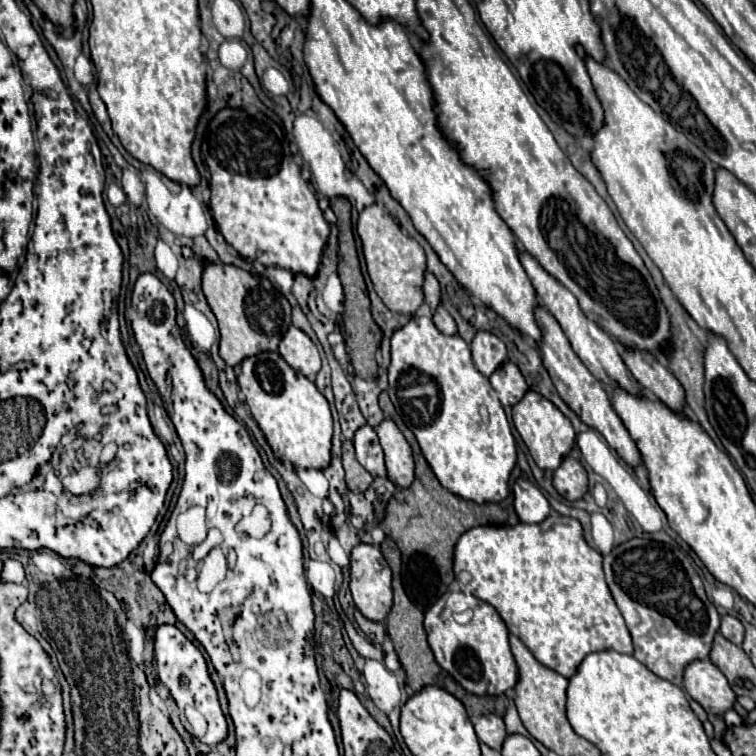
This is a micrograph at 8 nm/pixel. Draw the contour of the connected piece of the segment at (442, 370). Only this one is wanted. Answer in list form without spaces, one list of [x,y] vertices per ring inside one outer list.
[[[411,316],[411,320],[391,336],[391,364],[389,364],[389,398],[399,410],[405,426],[415,434],[425,460],[435,472],[437,480],[453,494],[473,502],[499,502],[509,494],[509,476],[517,460],[515,438],[507,416],[499,404],[489,378],[483,376],[473,360],[469,344],[459,336],[439,332],[431,318]]]

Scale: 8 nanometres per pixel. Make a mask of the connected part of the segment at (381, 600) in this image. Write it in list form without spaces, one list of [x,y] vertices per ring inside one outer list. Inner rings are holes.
[[[359,544],[355,550],[351,550],[351,574],[349,574],[349,590],[353,596],[355,606],[359,612],[373,620],[383,622],[387,618],[387,612],[393,604],[393,592],[391,592],[391,570],[379,550],[379,546],[373,544]]]

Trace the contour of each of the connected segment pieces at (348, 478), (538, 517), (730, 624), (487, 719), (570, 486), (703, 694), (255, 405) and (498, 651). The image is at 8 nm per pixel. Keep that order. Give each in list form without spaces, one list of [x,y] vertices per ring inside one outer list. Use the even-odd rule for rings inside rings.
[[[345,440],[343,446],[341,446],[341,450],[343,450],[341,460],[343,460],[343,468],[345,468],[345,482],[347,482],[349,490],[355,492],[355,494],[367,490],[369,484],[373,482],[373,476],[367,470],[363,470],[363,466],[355,460],[353,442]]]
[[[525,478],[515,480],[513,498],[515,498],[515,512],[521,522],[539,524],[551,512],[551,506],[547,498],[541,494],[541,490]]]
[[[723,616],[721,618],[721,634],[727,638],[727,640],[731,640],[733,644],[742,644],[745,635],[745,629],[743,624],[735,618],[735,616]]]
[[[483,714],[475,720],[475,732],[479,736],[481,742],[485,742],[487,746],[499,750],[505,736],[507,736],[507,730],[505,730],[505,722],[501,716],[497,714]]]
[[[567,456],[553,474],[555,490],[567,500],[579,500],[587,492],[587,472],[579,460]]]
[[[695,660],[683,674],[683,688],[703,706],[707,714],[721,714],[733,708],[735,694],[723,672],[709,660]]]
[[[261,352],[241,362],[237,376],[251,416],[263,430],[279,460],[289,460],[301,468],[325,468],[331,462],[333,418],[327,398],[303,374],[295,372],[279,352]]]
[[[447,592],[425,612],[425,632],[439,666],[447,670],[467,692],[497,696],[515,686],[517,666],[509,650],[509,632],[491,604],[477,600],[473,594]],[[467,608],[473,610],[473,618],[469,624],[459,626],[451,614]]]

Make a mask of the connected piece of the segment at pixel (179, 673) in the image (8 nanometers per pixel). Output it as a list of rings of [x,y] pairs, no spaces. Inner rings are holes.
[[[163,624],[155,630],[155,668],[161,684],[171,692],[171,698],[181,710],[185,730],[211,748],[221,742],[227,736],[227,722],[217,700],[217,690],[209,678],[205,658],[175,626]]]

